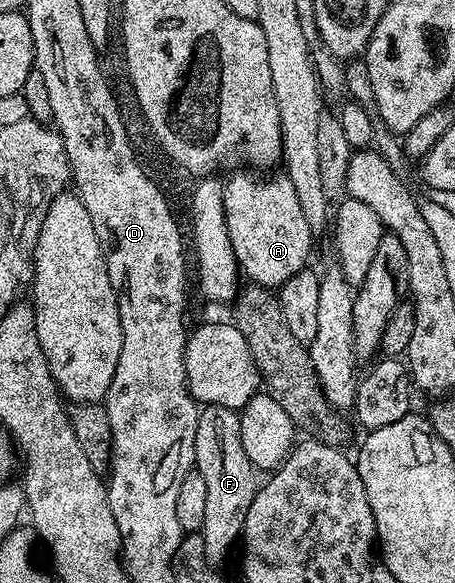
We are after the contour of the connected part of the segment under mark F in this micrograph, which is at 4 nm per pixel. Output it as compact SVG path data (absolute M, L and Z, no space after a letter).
M206 405L198 412L195 427L195 471L203 475L203 483L207 483L207 508L203 511L203 523L199 530L205 540L205 557L210 565L220 566L220 561L233 549L233 544L242 540L245 532L247 511L255 499L259 488L258 470L247 457L240 438L240 416L232 409L223 409L219 405Z

